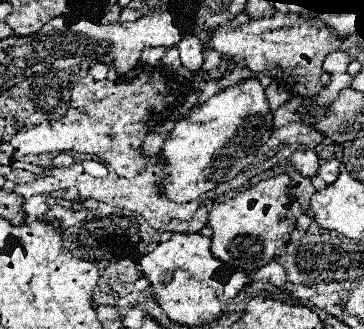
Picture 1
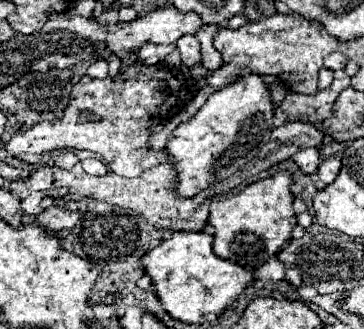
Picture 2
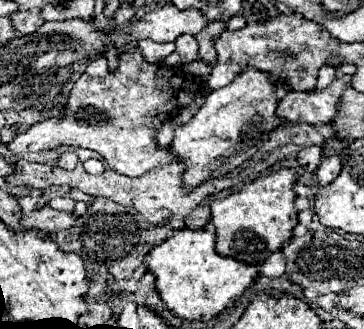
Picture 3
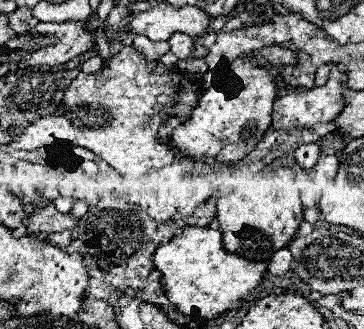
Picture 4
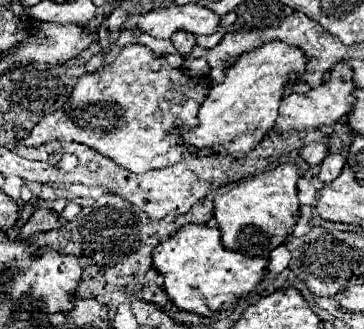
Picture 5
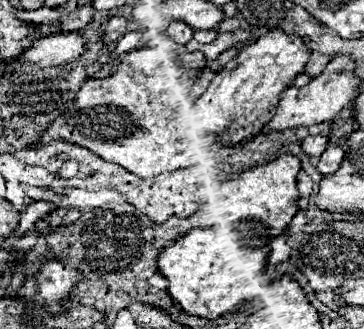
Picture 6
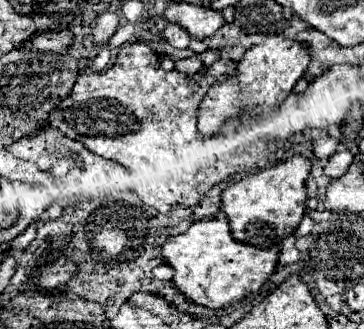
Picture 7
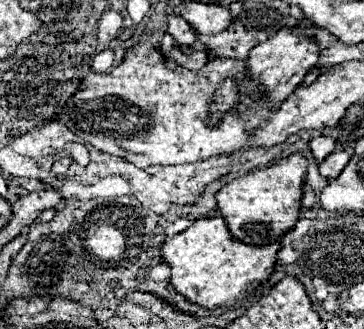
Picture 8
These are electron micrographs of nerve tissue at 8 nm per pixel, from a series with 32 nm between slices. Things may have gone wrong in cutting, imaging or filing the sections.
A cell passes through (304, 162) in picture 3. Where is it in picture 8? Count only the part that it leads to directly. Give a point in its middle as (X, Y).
(321, 147)

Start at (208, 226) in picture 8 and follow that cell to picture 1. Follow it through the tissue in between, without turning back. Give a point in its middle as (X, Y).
(191, 286)

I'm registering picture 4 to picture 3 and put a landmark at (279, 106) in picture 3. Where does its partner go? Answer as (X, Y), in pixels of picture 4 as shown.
(275, 106)

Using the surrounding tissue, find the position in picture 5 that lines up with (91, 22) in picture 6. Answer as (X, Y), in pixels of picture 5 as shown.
(89, 16)

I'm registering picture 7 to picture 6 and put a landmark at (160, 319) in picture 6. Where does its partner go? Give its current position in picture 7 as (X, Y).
(163, 311)

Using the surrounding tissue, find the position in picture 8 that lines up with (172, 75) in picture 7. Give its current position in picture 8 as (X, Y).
(177, 73)

